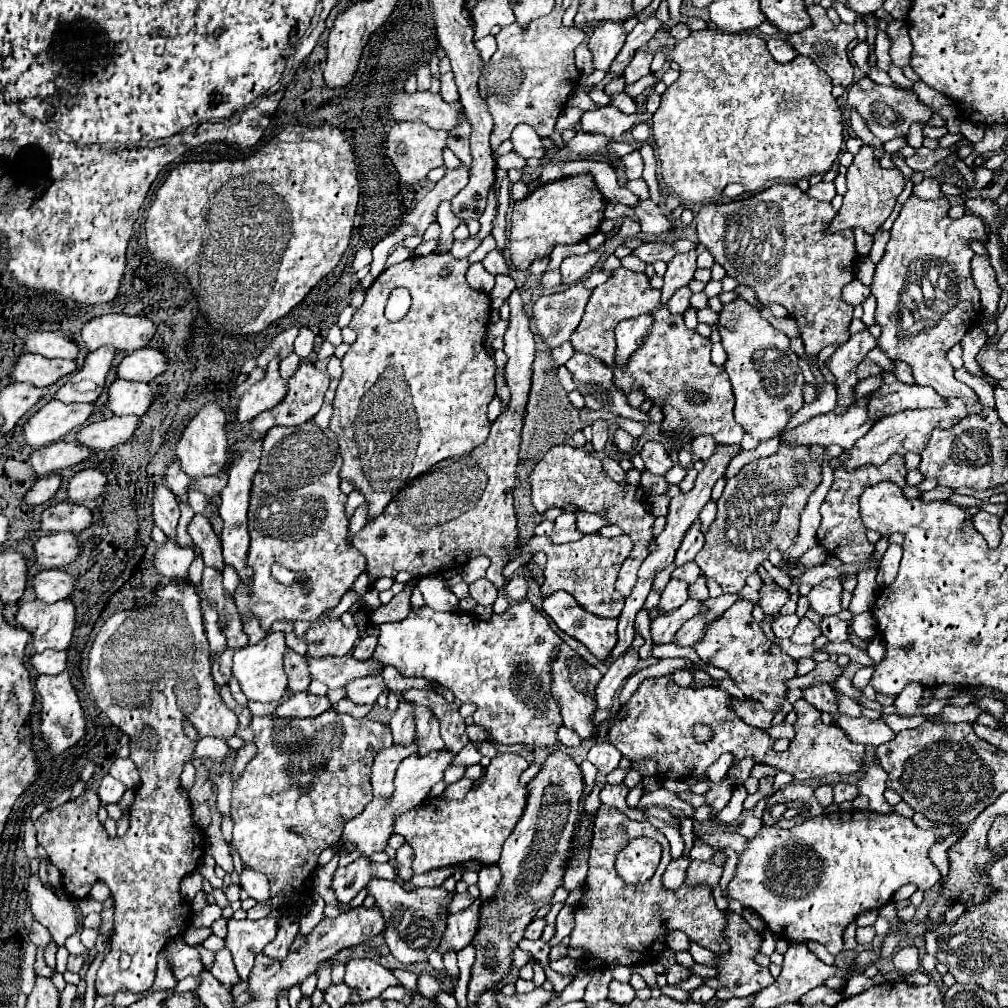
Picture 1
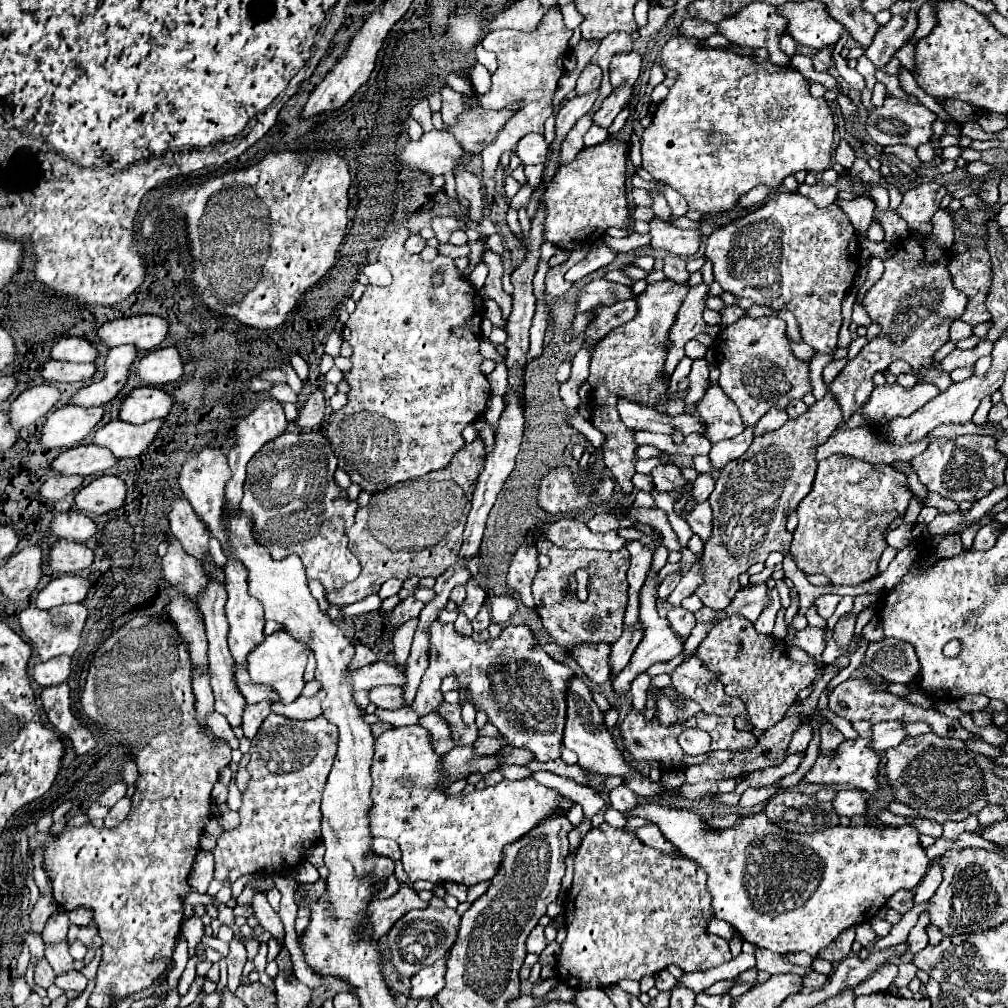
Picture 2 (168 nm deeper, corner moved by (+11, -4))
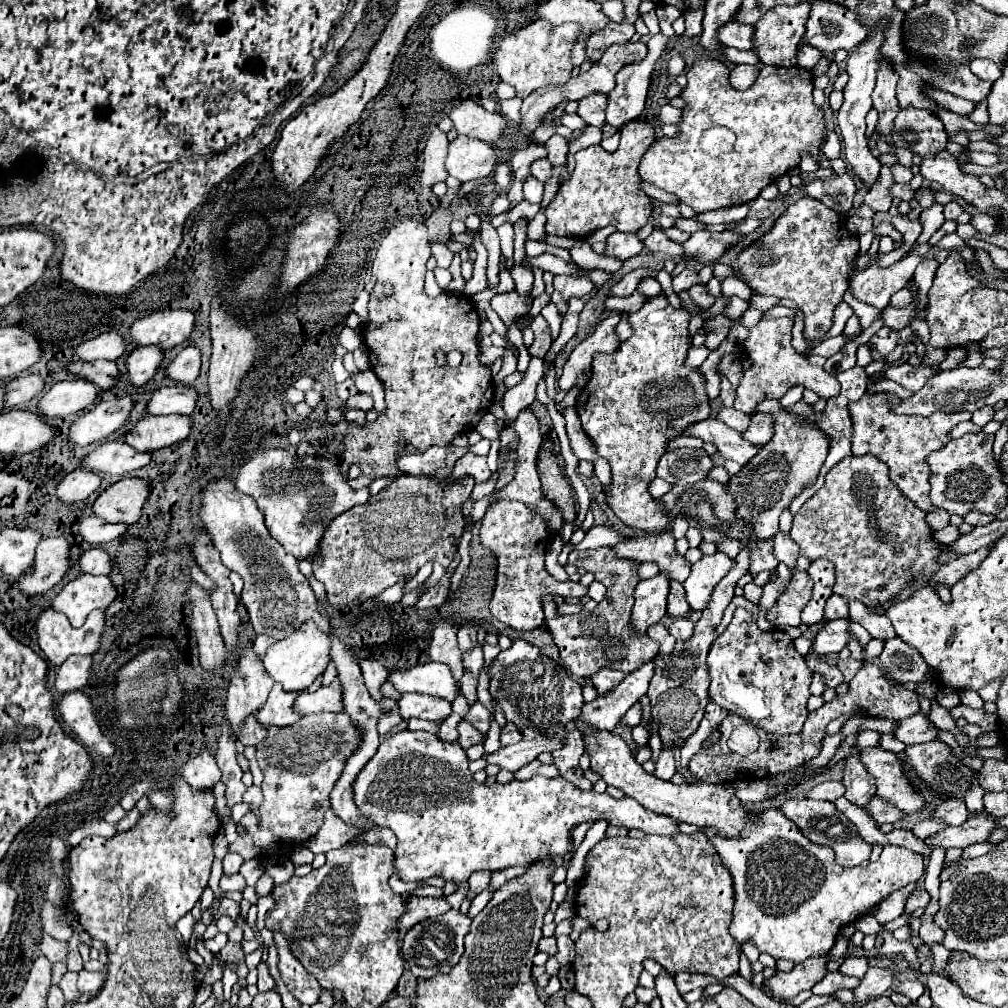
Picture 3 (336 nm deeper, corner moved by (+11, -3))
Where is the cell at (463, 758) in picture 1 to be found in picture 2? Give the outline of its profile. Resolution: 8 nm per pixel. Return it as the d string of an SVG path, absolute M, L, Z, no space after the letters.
M483 736L483 738L477 738L475 740L475 746L477 746L477 750L479 750L479 754L497 754L501 748L505 748L509 742L507 742L507 738L505 736L495 736L495 738L487 738L487 736Z

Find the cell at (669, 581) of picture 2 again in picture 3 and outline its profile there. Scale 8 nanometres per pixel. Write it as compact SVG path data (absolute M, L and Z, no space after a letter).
M671 581L671 593L667 597L667 615L683 617L689 611L689 603L685 601L685 589L679 581Z

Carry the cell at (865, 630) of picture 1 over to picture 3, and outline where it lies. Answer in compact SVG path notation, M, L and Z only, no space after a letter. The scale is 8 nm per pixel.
M915 713L913 717L907 717L903 721L899 721L895 725L895 731L893 735L905 743L905 745L913 745L913 743L925 743L925 741L931 741L937 737L935 733L935 727L929 725L927 717L921 715L921 713Z

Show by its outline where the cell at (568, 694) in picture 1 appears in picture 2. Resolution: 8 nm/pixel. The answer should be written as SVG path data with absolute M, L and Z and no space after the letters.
M573 678L569 682L569 692L567 692L567 726L565 726L563 746L573 750L579 756L579 766L581 768L585 768L589 772L595 772L595 774L603 774L603 776L621 776L623 778L623 786L627 786L637 798L657 800L657 798L663 798L663 796L669 794L663 788L661 782L651 782L649 778L641 776L635 768L631 768L625 762L623 752L619 750L619 746L613 740L613 734L605 726L603 712L593 702L591 692L589 692L589 688L585 686L585 682L581 678Z

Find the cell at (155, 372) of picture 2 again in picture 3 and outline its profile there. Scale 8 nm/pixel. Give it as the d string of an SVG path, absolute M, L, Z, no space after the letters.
M187 345L165 367L165 377L171 379L173 383L189 385L199 377L199 367L201 367L201 351L193 345Z

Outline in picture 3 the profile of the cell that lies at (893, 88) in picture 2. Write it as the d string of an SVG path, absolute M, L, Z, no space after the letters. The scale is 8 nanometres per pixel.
M937 109L935 113L937 113L937 115L939 115L939 119L943 121L943 125L945 125L945 131L947 131L947 133L977 131L982 129L981 125L973 123L969 117L963 117L963 115L951 113L951 111L947 111L947 109Z

